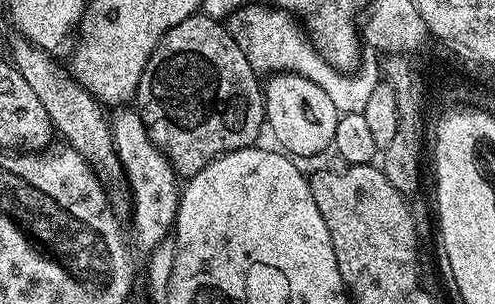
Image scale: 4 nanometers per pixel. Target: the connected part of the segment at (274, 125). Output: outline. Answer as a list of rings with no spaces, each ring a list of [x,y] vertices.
[[[274,72],[265,79],[266,126],[274,133],[275,140],[279,142],[277,145],[287,155],[303,160],[333,147],[340,109],[330,99],[330,94],[327,87],[319,86],[299,74]]]

